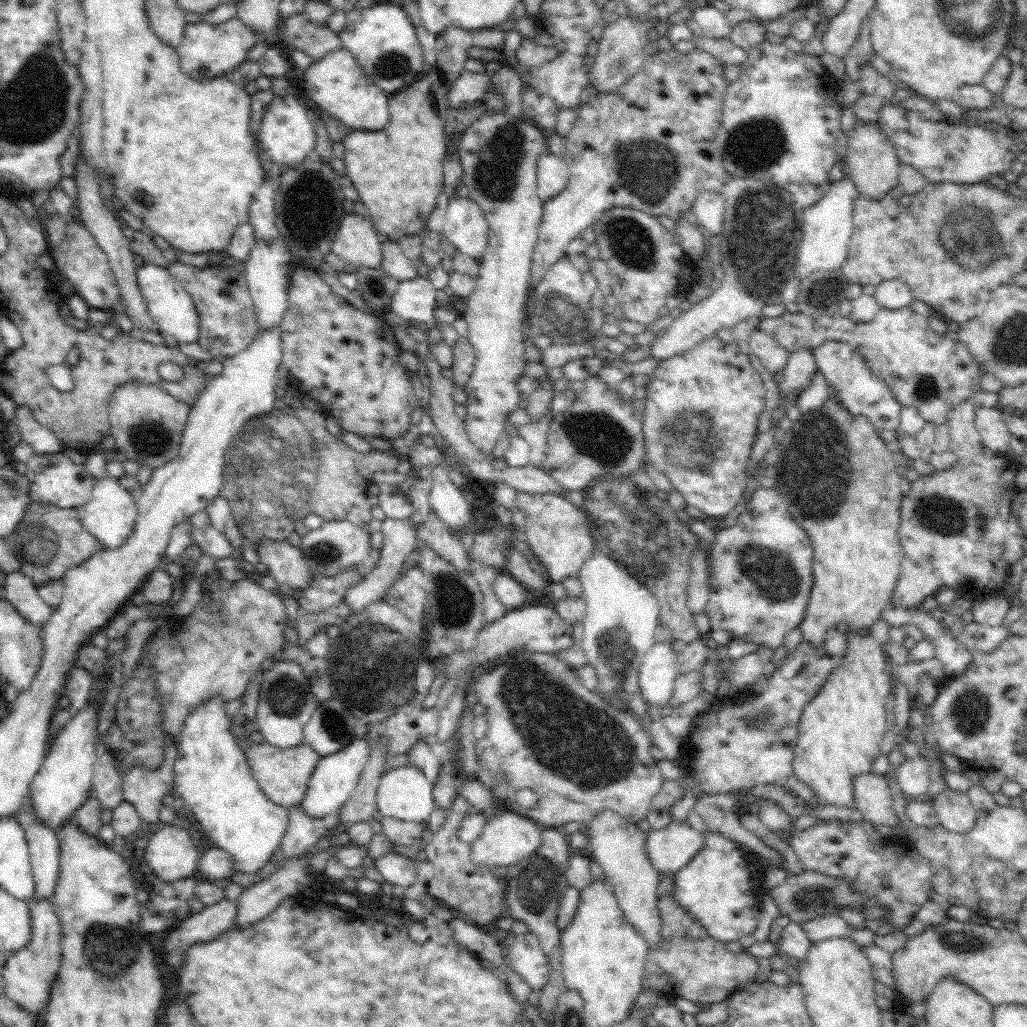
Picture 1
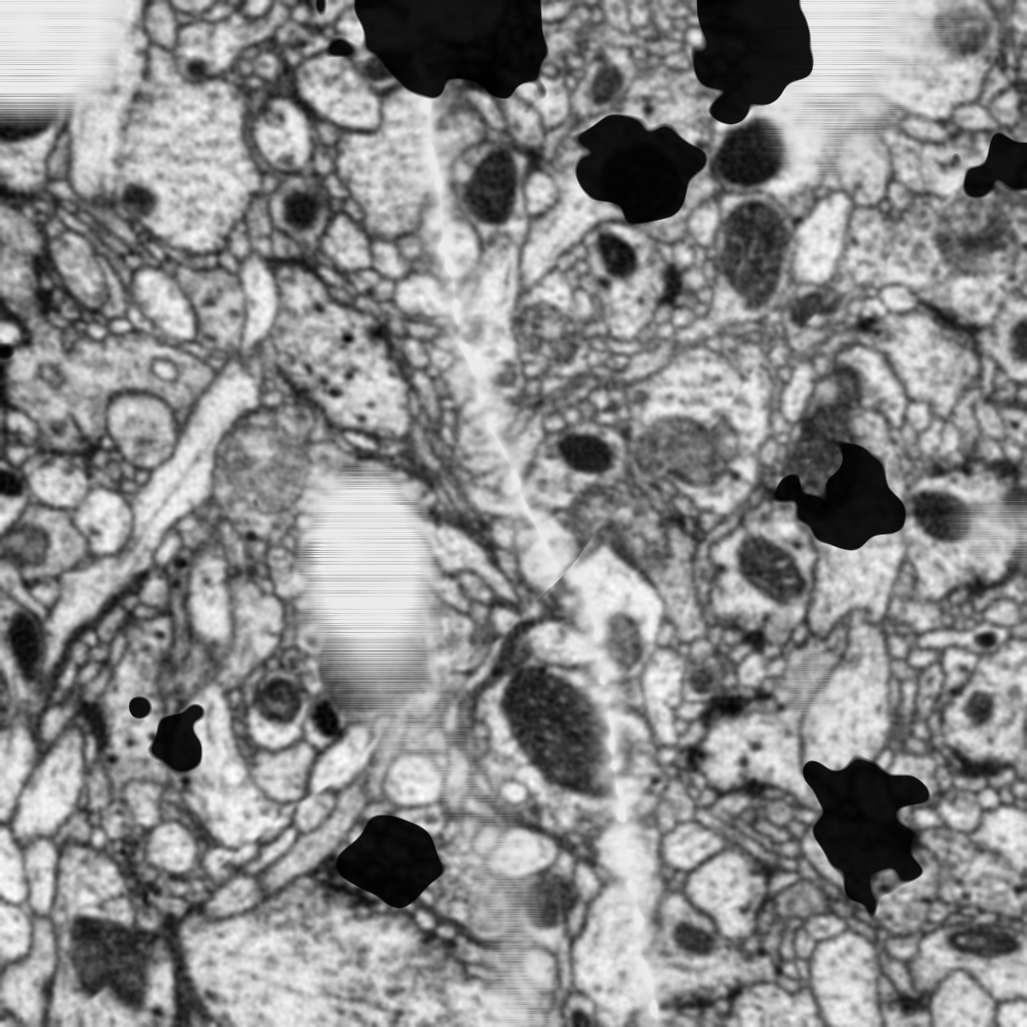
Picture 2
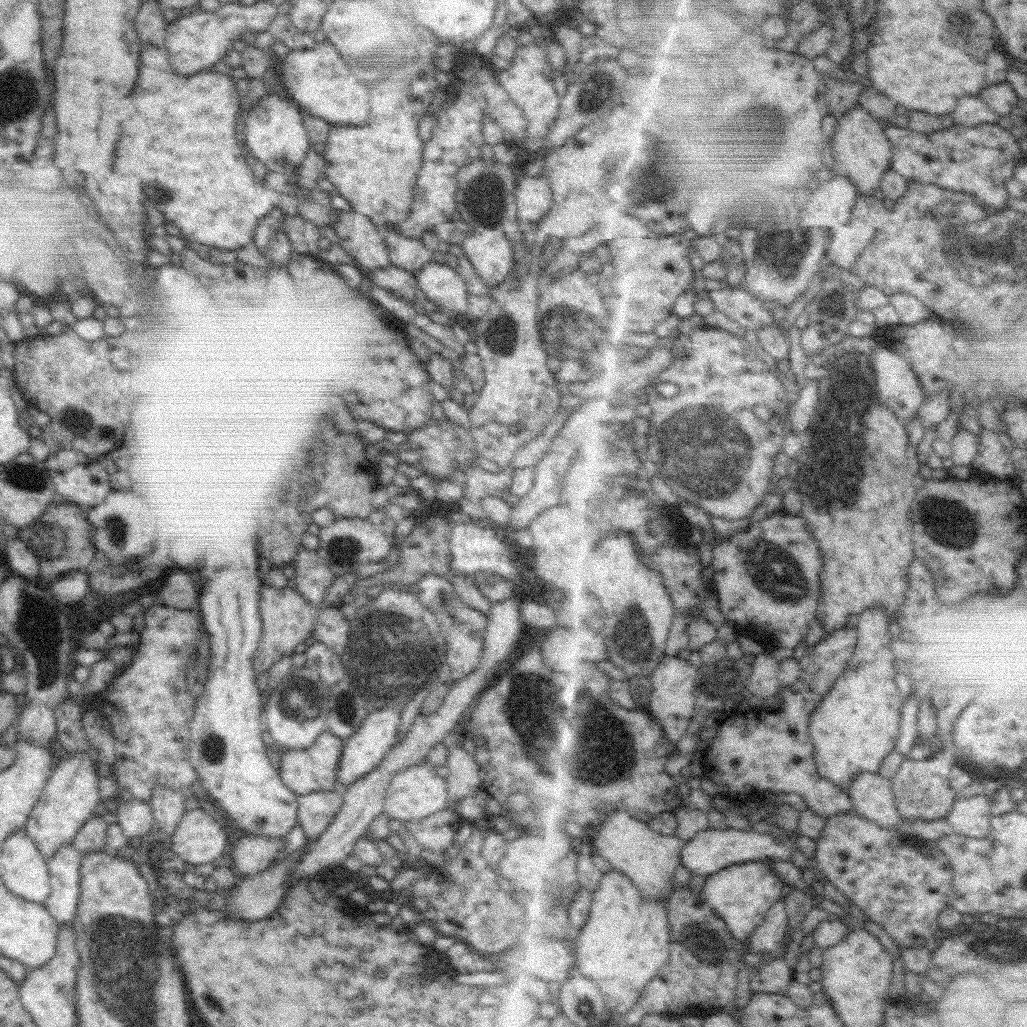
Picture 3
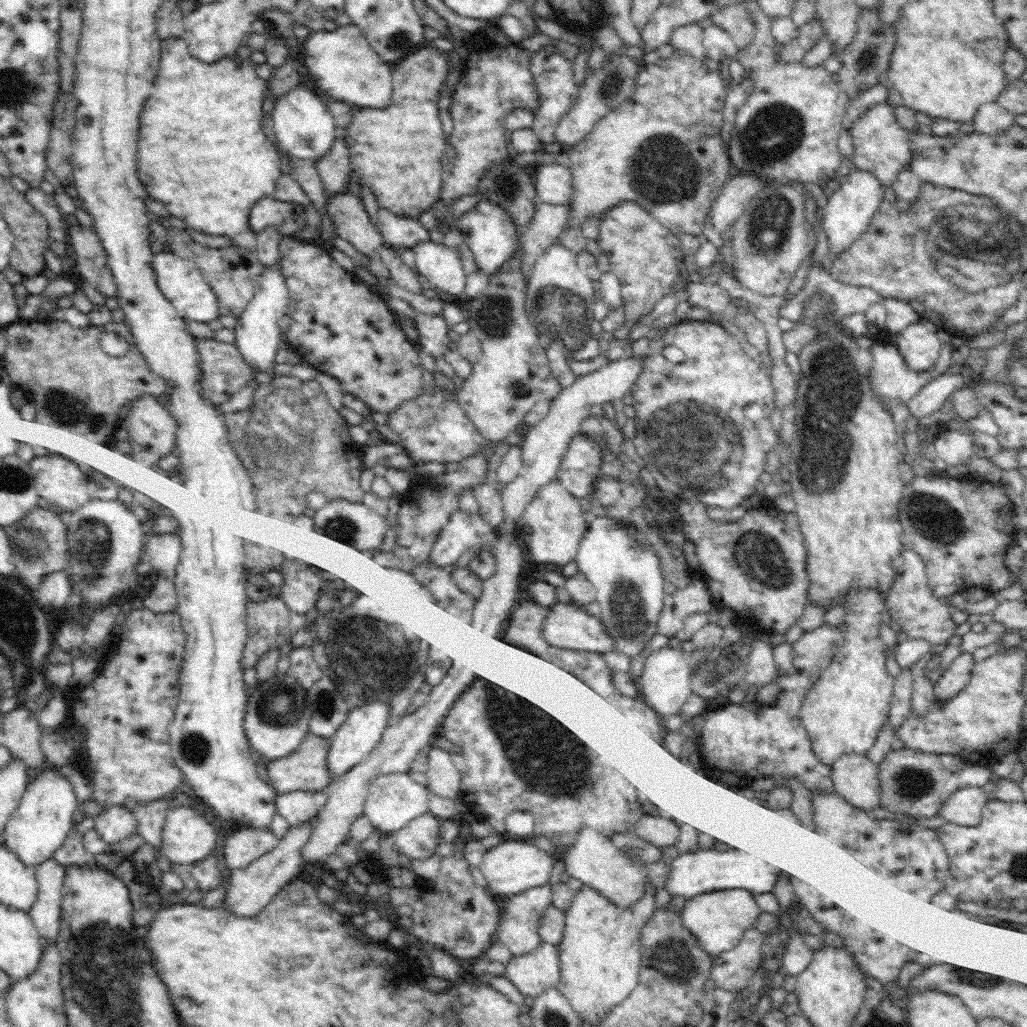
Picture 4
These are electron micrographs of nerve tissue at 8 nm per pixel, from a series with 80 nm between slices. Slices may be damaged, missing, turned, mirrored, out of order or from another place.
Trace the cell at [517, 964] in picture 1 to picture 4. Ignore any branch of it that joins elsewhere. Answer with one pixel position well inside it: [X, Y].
[532, 973]

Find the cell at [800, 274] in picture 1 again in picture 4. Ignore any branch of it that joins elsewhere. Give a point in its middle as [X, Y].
[851, 209]

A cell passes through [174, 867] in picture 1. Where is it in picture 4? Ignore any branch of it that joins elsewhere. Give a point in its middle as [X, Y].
[188, 838]

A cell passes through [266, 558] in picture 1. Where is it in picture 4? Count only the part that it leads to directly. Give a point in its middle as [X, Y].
[301, 589]

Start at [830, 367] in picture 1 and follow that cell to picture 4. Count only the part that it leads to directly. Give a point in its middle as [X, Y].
[892, 380]

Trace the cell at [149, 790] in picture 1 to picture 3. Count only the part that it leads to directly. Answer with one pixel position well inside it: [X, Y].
[168, 807]

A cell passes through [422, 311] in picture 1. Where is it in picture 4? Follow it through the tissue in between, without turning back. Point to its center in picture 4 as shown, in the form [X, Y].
[441, 267]

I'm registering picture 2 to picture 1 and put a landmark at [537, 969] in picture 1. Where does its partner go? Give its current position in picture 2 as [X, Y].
[547, 984]

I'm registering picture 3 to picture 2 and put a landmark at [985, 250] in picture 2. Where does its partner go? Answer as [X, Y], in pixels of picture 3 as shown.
[995, 258]

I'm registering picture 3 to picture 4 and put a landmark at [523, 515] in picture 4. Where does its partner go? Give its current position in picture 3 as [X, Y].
[529, 538]

